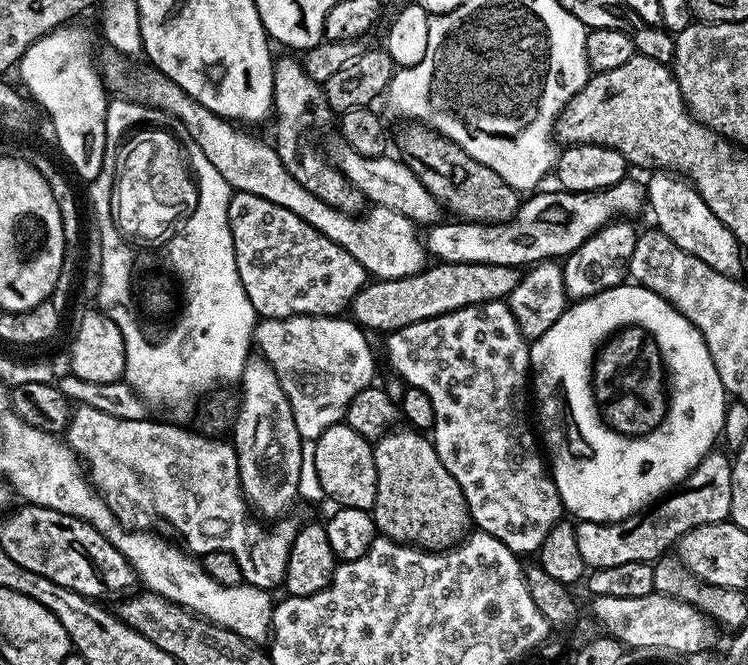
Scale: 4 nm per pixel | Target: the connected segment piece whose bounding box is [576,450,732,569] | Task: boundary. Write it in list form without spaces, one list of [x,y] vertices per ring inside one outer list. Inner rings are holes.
[[[719,450],[705,456],[700,465],[689,474],[686,486],[665,495],[655,506],[624,520],[601,522],[581,520],[576,524],[578,551],[589,569],[619,566],[622,562],[655,562],[669,551],[690,530],[703,524],[728,520],[730,510],[730,474],[732,466],[729,457]]]

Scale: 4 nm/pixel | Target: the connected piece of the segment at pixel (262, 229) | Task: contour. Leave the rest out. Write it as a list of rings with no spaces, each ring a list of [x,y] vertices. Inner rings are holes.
[[[236,192],[233,195],[228,203],[228,225],[234,246],[236,276],[244,287],[243,295],[250,298],[257,317],[284,320],[297,315],[298,310],[319,309],[316,307],[328,300],[328,284],[352,284],[355,280],[365,279],[364,267],[345,248],[326,238],[310,226],[310,222],[298,218],[298,214],[274,202],[266,202],[266,198],[258,198],[258,194]]]

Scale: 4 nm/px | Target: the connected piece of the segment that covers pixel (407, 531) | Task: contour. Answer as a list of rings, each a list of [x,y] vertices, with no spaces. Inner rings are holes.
[[[389,431],[375,441],[372,453],[376,467],[376,501],[370,510],[372,519],[387,539],[401,546],[419,548],[428,554],[443,554],[464,543],[473,527],[472,516],[468,513],[468,503],[458,482],[454,482],[450,470],[442,466],[436,445],[427,435],[407,431]]]

